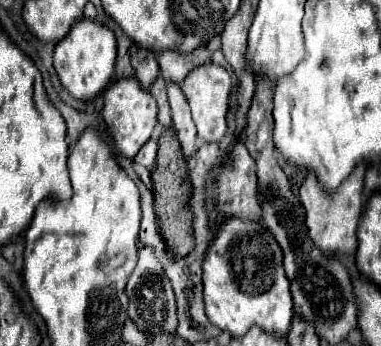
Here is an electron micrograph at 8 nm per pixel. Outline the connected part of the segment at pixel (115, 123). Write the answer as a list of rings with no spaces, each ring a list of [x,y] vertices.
[[[124,78],[116,80],[106,88],[104,92],[104,108],[102,108],[102,118],[106,122],[106,130],[118,150],[120,156],[124,158],[134,158],[138,150],[150,140],[154,128],[156,128],[156,100],[152,98],[150,92],[146,92],[136,78]]]

